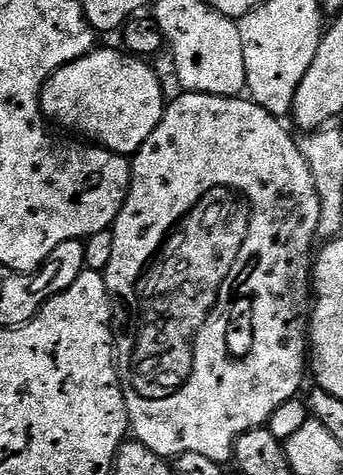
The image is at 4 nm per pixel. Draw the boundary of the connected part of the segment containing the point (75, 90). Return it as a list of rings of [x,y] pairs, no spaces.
[[[119,47],[99,48],[58,69],[43,85],[39,104],[48,122],[56,121],[111,153],[134,155],[161,123],[163,85],[144,58]]]

